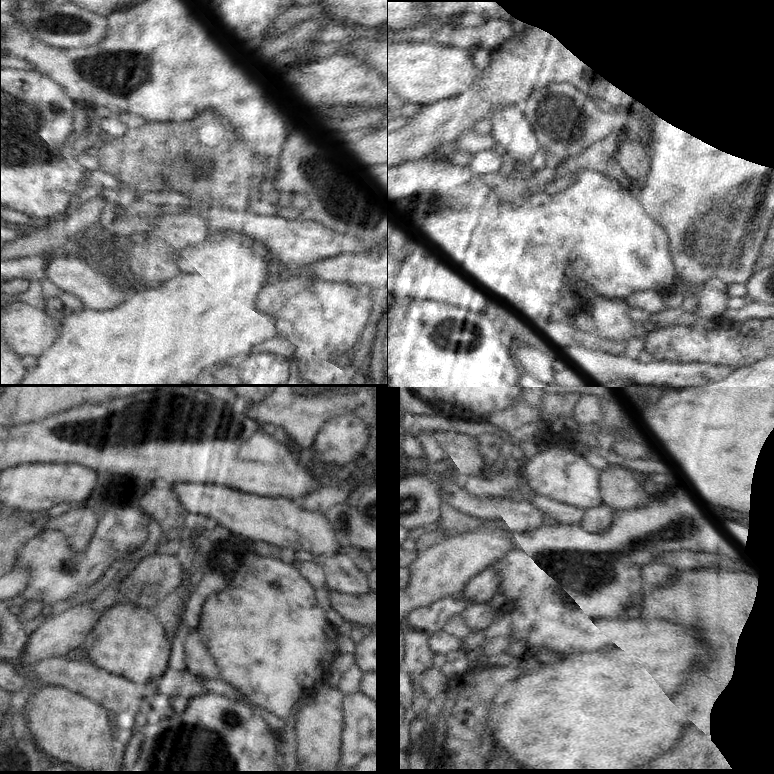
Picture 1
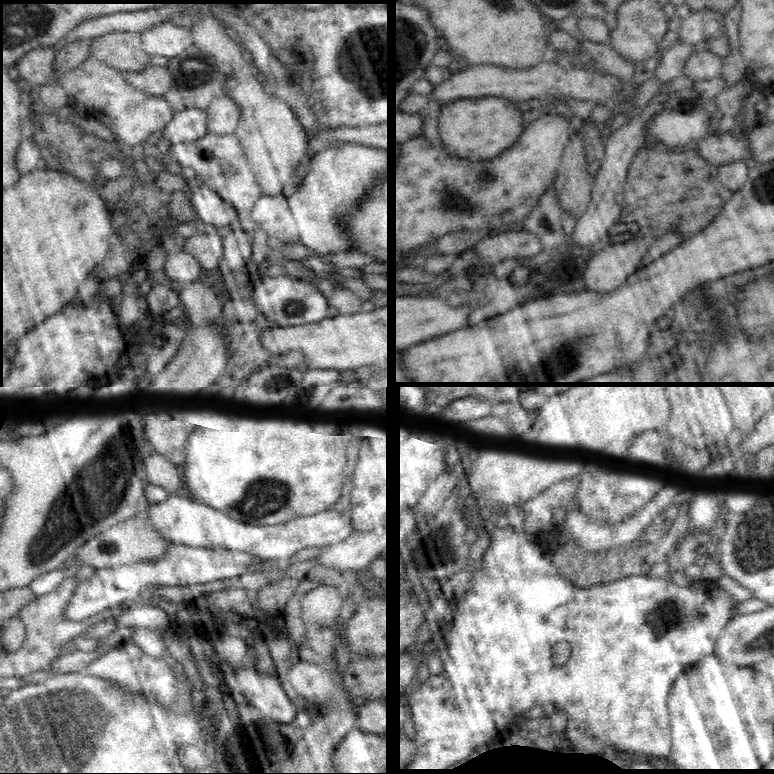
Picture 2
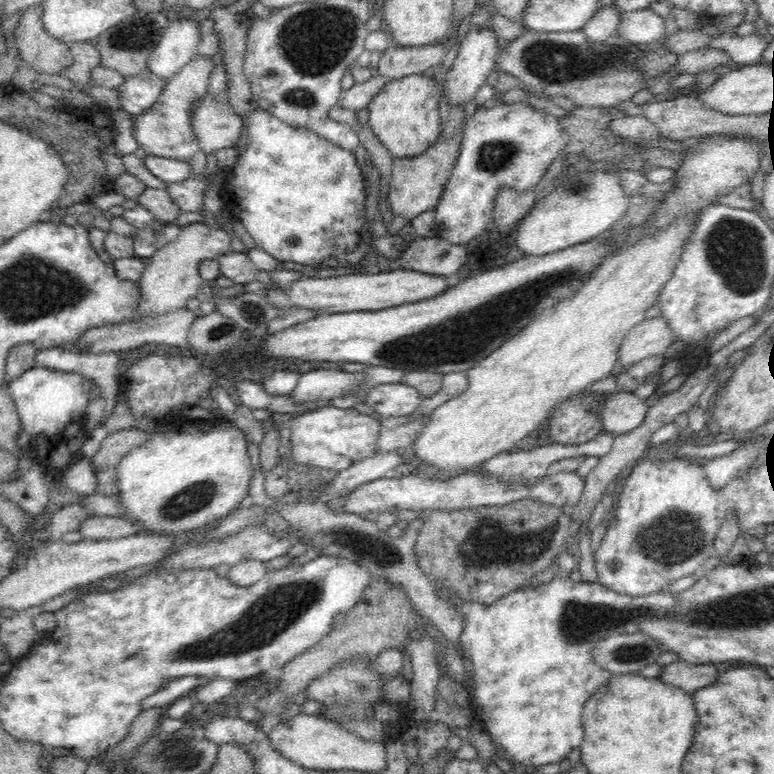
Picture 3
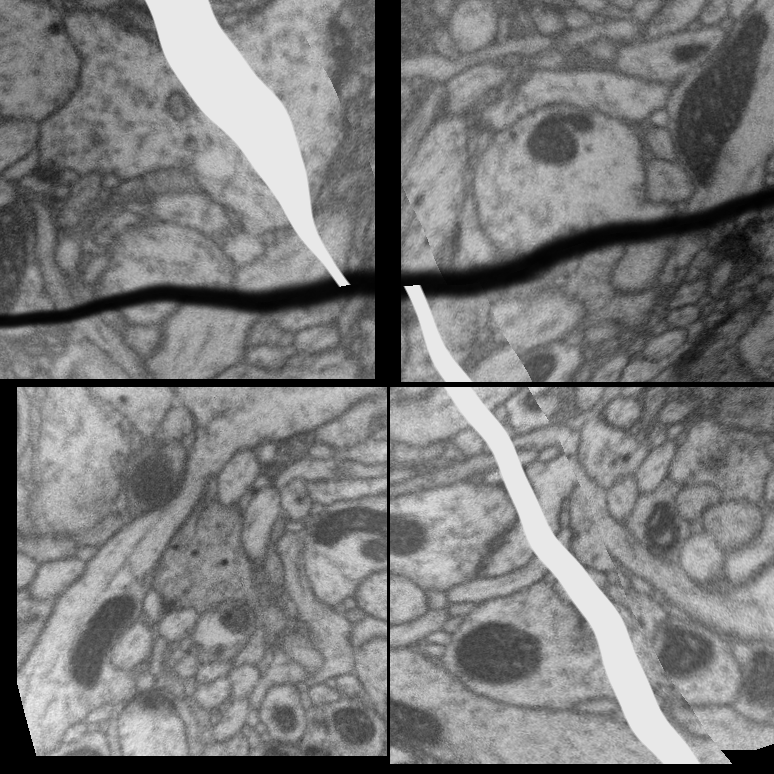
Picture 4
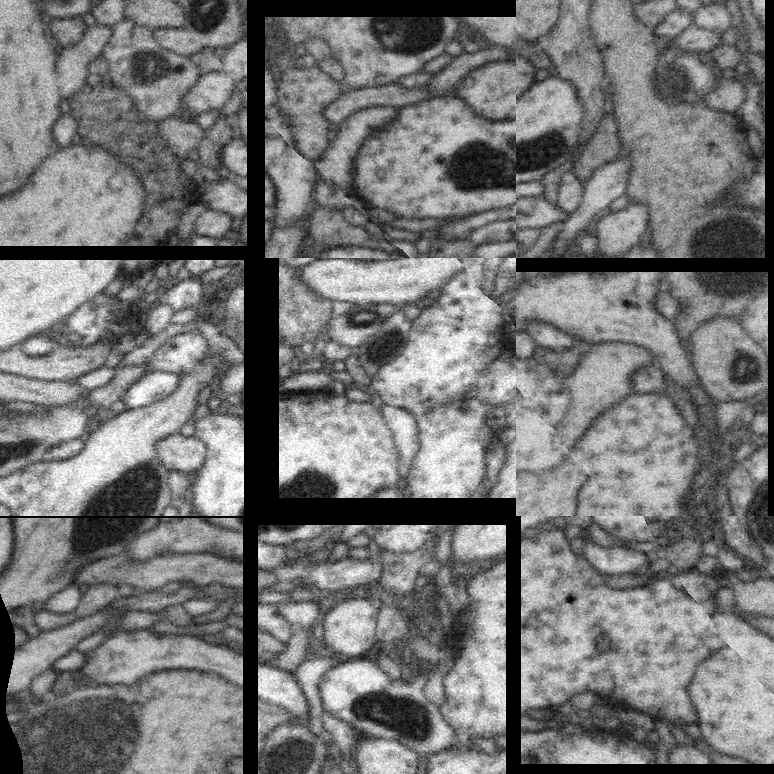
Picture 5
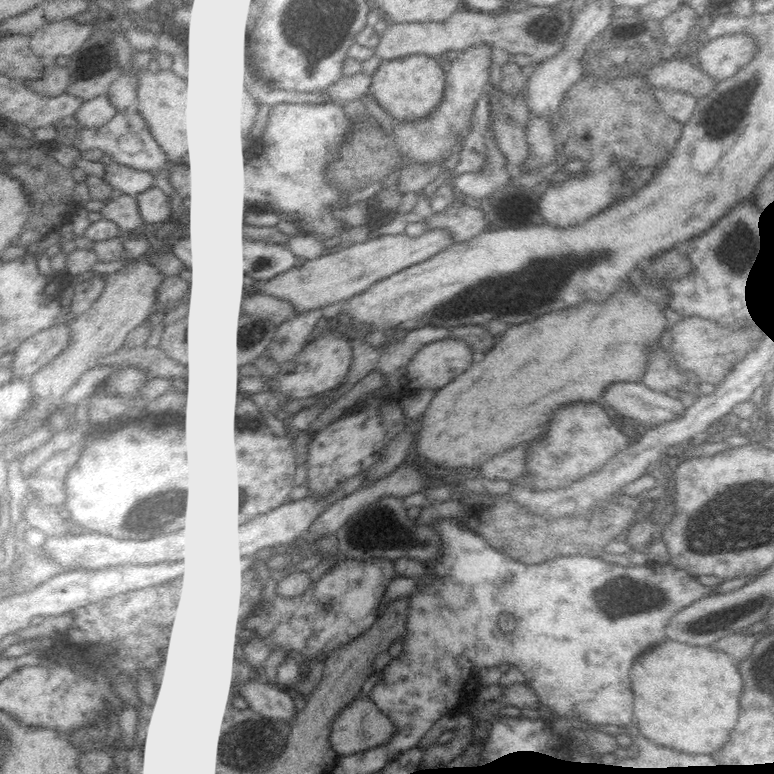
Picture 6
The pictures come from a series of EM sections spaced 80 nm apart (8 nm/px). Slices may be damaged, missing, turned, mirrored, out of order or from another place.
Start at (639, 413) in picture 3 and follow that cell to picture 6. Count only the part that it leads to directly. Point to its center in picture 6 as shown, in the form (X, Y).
(638, 402)

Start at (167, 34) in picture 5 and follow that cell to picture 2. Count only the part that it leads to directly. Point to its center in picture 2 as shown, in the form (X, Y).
(154, 80)

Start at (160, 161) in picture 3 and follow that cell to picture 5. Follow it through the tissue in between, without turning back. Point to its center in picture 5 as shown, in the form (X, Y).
(238, 156)

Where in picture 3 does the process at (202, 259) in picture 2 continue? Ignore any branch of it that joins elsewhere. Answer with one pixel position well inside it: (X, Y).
(159, 203)

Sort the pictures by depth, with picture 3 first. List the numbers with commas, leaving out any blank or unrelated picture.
3, 1, 6, 2, 4, 5

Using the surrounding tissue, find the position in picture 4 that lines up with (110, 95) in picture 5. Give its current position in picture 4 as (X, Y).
(763, 422)

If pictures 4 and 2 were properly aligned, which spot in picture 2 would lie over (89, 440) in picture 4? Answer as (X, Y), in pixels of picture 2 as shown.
(756, 359)

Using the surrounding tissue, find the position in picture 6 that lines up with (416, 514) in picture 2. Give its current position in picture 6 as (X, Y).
(352, 503)

